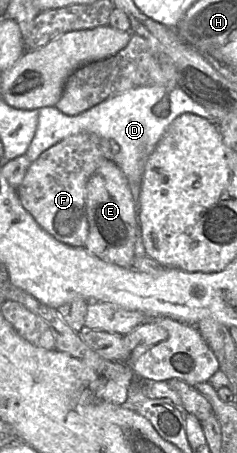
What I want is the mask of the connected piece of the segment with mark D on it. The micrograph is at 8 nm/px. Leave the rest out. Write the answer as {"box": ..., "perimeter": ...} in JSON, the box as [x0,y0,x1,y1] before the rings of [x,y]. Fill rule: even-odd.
{"box":[25,85,219,202],"perimeter":[[[150,85],[132,88],[115,94],[77,115],[66,115],[55,106],[42,107],[38,109],[36,131],[25,155],[33,162],[57,142],[81,132],[91,132],[100,137],[112,139],[119,146],[114,163],[126,176],[131,195],[136,202],[147,158],[172,121],[183,113],[200,116],[216,126],[219,123],[202,105],[193,101],[178,86],[168,88]]]}

